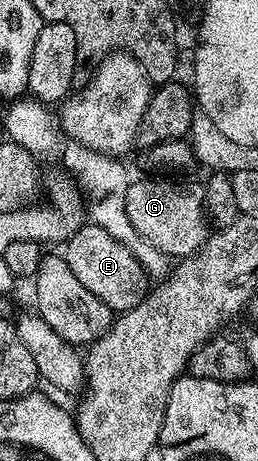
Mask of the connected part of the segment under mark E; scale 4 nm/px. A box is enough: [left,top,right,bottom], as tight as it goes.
[63,223,151,314]

